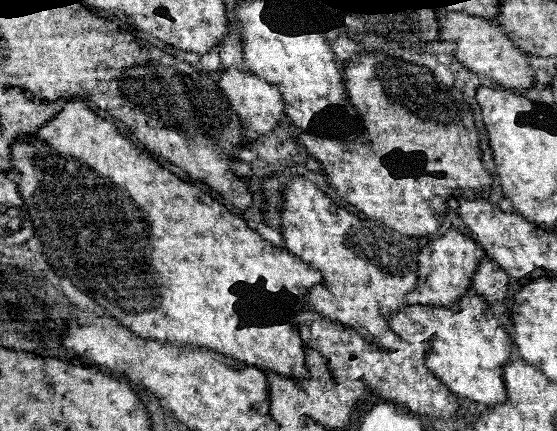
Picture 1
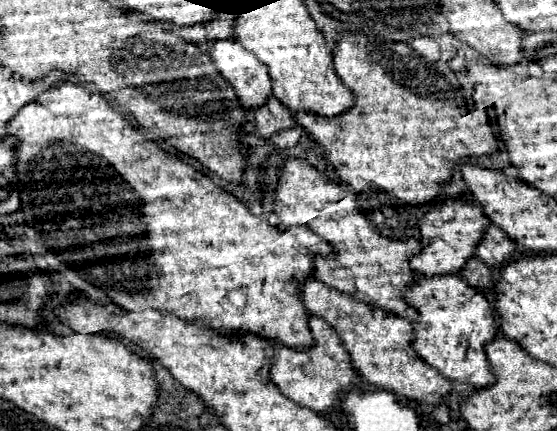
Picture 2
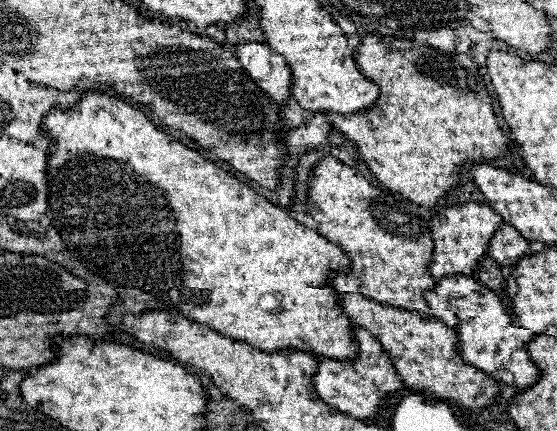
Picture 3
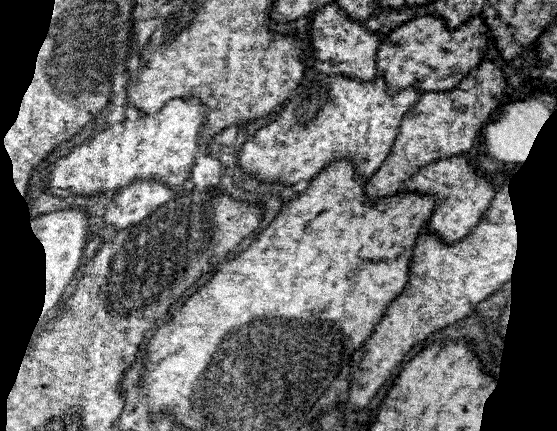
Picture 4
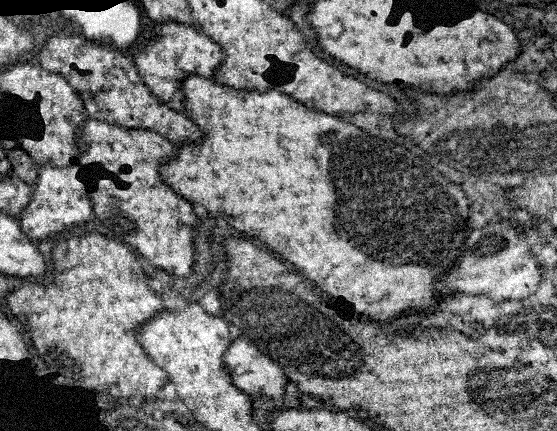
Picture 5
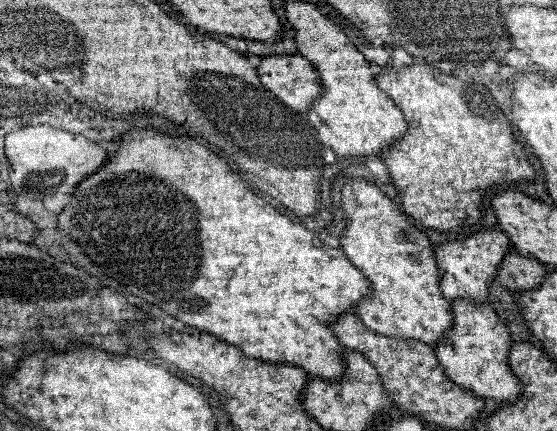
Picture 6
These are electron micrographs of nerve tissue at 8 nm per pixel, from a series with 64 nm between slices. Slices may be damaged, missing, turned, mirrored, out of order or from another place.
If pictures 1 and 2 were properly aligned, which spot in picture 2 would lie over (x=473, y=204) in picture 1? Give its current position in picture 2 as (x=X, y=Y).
(x=469, y=166)

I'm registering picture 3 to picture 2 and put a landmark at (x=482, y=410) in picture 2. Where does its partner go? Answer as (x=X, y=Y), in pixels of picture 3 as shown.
(x=519, y=407)

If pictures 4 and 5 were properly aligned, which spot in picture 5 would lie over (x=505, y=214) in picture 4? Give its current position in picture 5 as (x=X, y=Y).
(x=193, y=10)

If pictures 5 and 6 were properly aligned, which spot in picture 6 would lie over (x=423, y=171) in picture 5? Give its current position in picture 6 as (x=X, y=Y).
(x=97, y=262)

